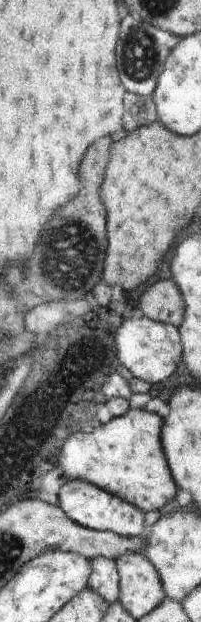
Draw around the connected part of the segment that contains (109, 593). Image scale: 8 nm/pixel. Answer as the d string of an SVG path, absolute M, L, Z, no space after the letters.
M92 558L90 560L90 578L88 585L98 592L108 604L119 601L119 574L115 560L109 558Z

